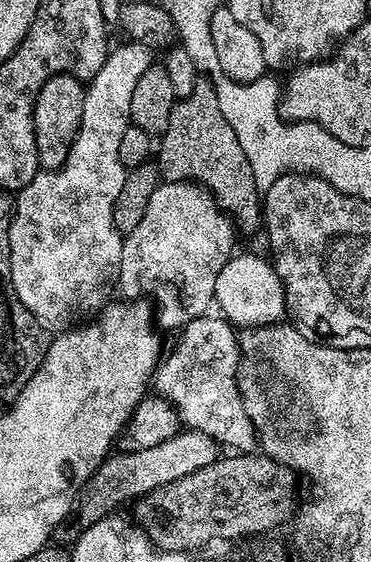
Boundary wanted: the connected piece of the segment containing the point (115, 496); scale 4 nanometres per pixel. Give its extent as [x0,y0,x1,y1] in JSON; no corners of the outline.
[52,430,218,546]

